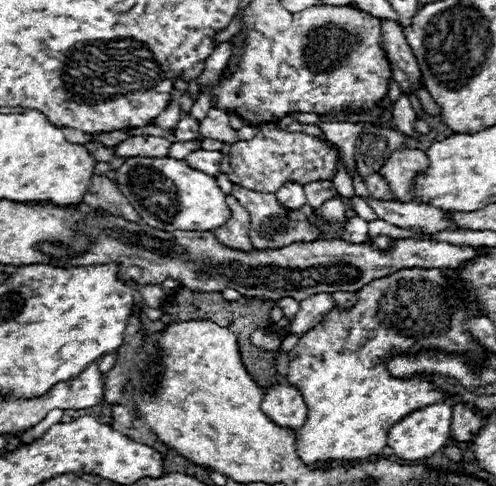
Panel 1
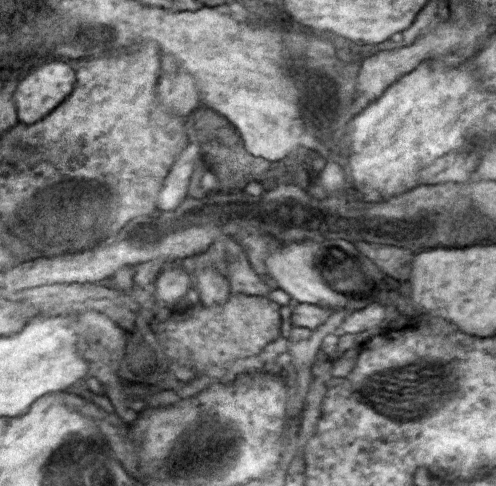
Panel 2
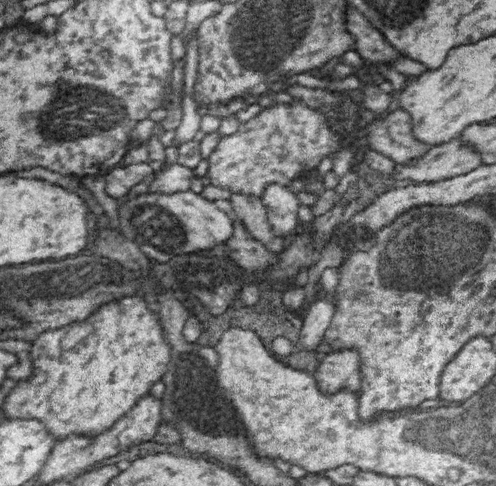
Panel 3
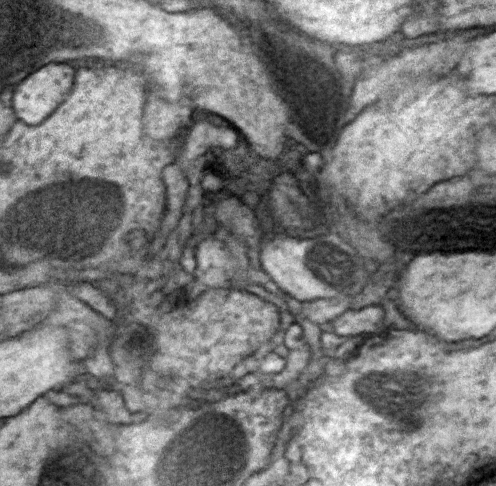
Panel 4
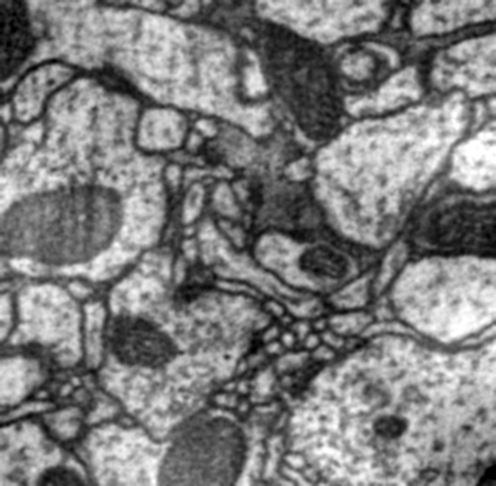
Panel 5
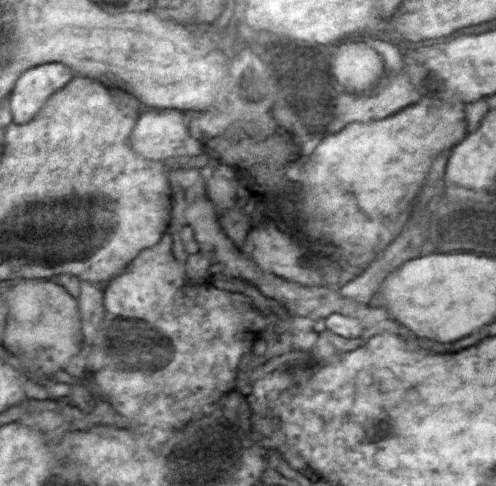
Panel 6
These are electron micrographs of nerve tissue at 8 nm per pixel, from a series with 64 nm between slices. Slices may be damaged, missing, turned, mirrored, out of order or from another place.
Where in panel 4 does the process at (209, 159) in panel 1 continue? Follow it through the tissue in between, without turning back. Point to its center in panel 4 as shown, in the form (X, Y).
(320, 311)

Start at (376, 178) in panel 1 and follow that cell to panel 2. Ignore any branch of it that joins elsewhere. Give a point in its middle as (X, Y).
(121, 316)

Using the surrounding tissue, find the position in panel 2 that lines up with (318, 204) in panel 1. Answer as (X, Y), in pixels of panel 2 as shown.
(186, 294)

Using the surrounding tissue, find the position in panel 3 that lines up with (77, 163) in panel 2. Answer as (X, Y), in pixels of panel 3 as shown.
(427, 304)

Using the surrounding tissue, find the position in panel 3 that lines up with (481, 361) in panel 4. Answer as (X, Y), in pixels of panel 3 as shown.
(3, 152)

